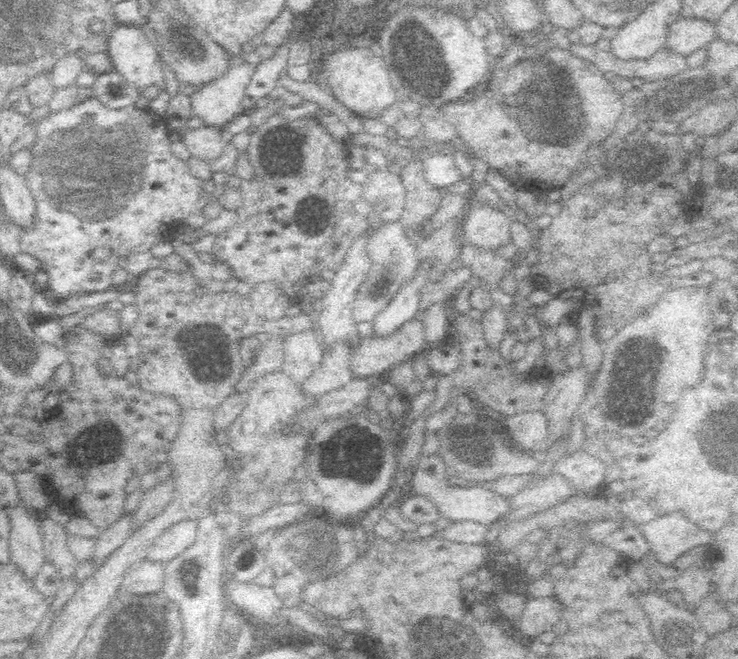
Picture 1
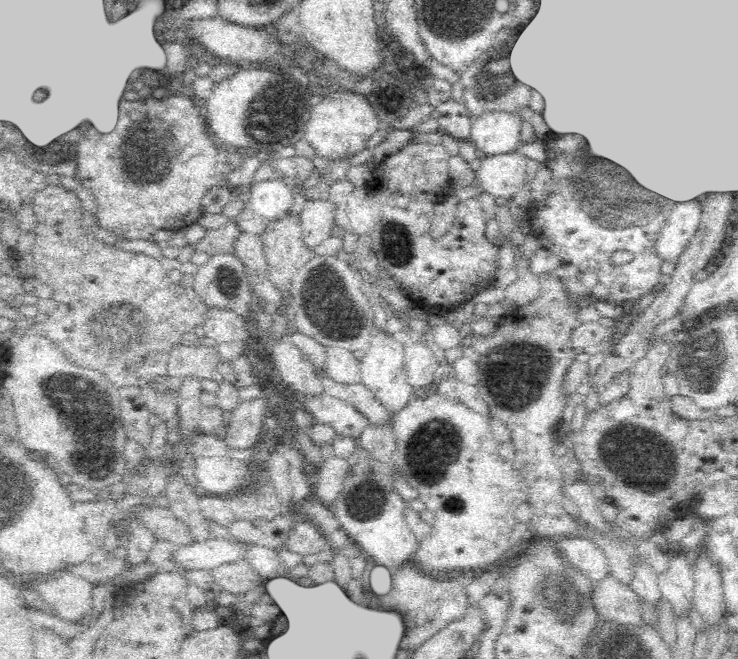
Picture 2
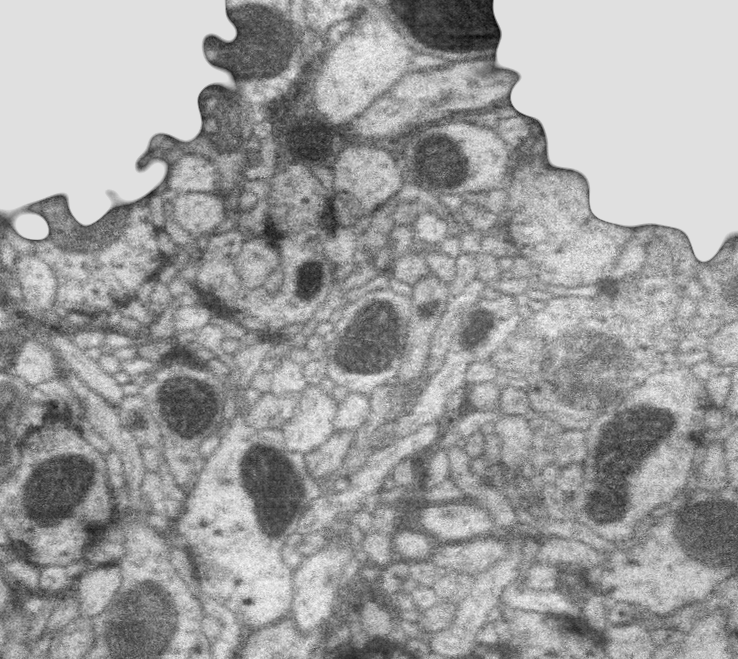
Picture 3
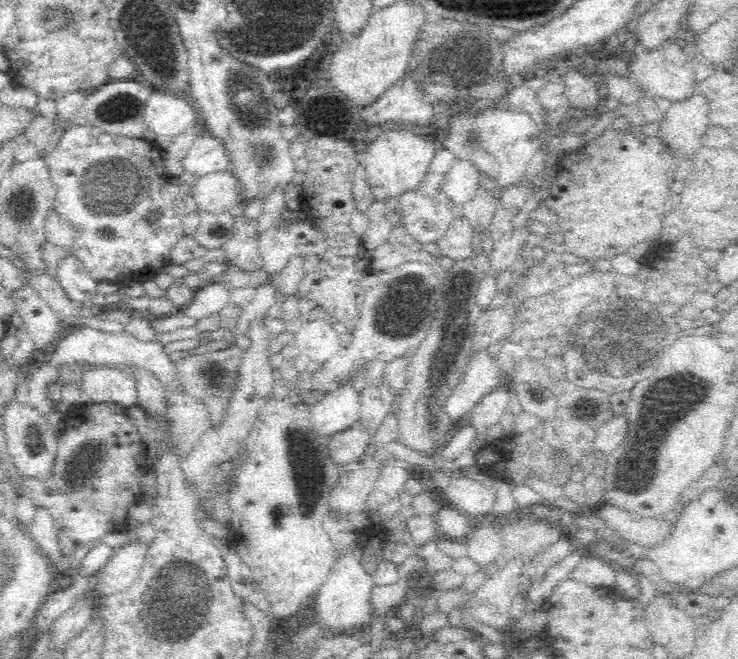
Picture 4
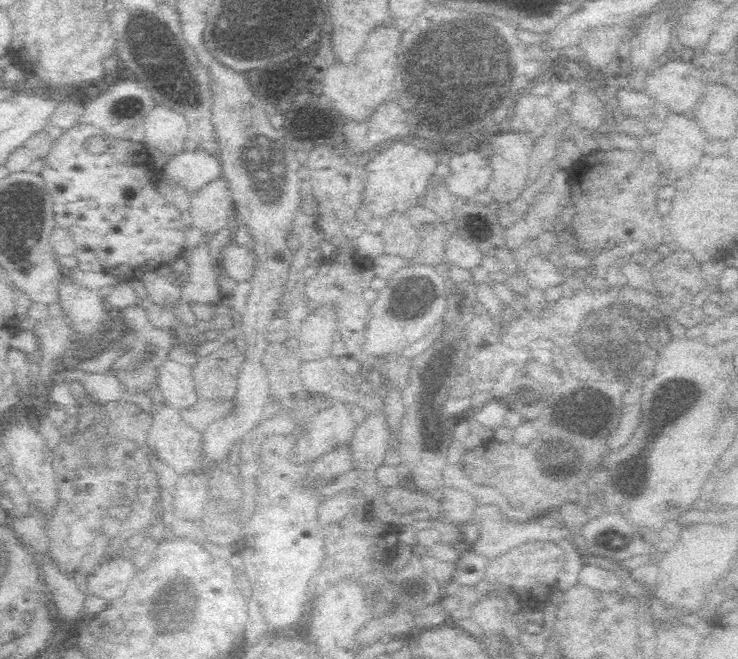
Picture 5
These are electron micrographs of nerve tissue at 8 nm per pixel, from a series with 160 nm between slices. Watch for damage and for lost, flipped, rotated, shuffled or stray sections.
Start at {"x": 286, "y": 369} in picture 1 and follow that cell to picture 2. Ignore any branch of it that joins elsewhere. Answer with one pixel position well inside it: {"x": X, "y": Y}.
{"x": 420, "y": 363}

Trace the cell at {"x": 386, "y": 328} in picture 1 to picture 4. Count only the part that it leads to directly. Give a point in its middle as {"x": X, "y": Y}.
{"x": 376, "y": 403}

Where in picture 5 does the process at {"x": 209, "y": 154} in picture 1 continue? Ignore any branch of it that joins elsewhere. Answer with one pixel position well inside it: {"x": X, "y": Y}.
{"x": 212, "y": 209}

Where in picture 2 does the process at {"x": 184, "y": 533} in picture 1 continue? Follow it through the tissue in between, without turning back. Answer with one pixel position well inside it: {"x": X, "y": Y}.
{"x": 588, "y": 559}

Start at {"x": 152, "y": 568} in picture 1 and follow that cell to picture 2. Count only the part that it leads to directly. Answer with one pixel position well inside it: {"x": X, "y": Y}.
{"x": 614, "y": 602}

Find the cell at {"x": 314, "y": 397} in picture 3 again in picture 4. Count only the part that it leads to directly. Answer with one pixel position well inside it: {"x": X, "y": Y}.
{"x": 334, "y": 414}

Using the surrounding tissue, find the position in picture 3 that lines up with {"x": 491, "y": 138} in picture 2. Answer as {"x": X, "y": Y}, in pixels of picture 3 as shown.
{"x": 217, "y": 168}

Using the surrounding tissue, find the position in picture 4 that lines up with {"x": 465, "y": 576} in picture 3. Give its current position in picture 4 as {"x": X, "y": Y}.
{"x": 500, "y": 543}

